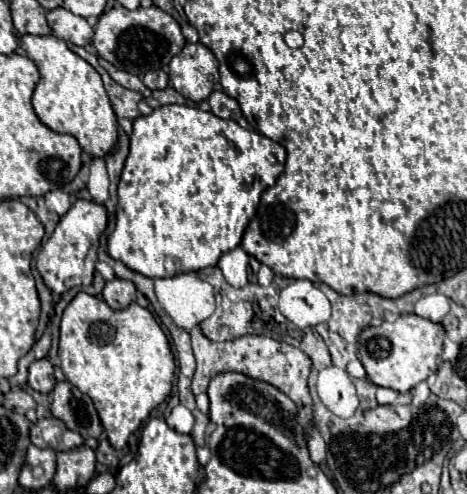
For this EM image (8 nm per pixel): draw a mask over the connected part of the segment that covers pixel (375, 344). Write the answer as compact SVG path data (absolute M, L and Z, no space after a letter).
M404 314L396 320L384 320L380 326L370 326L360 332L358 356L368 372L368 380L376 386L386 386L396 392L408 392L418 382L426 380L440 366L444 328L416 314Z

